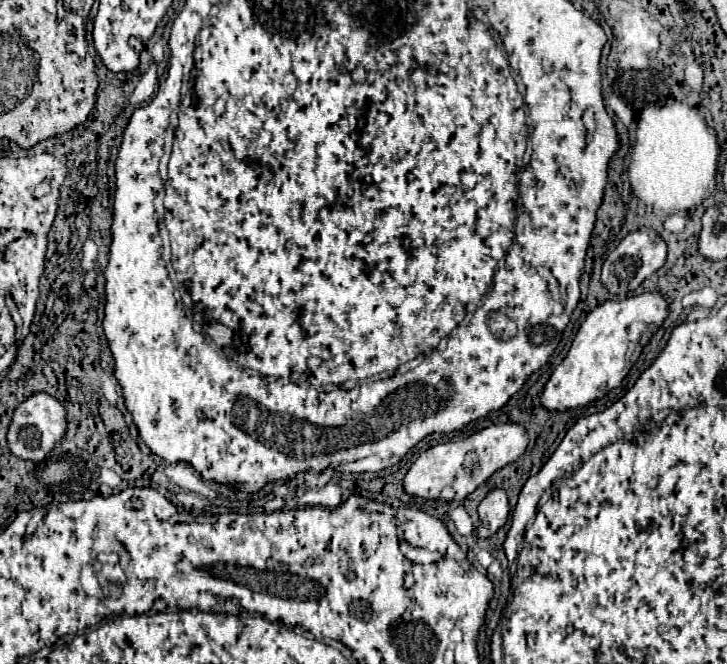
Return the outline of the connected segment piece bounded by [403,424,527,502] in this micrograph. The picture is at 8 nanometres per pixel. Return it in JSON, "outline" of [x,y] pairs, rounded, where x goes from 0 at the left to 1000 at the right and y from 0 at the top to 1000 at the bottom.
{"outline":[[[717,639],[673,642],[645,660],[629,666],[609,666],[585,678],[560,708],[554,720],[554,738],[563,747],[593,753],[593,750],[604,750],[604,741],[612,732],[620,732],[626,738],[629,756],[634,756],[651,738],[656,738],[678,711],[711,693],[722,681],[722,675],[725,675],[725,651]]]}

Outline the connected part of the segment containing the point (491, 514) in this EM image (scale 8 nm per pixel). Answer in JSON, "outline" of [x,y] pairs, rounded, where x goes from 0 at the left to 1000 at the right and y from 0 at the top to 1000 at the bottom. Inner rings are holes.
{"outline":[[[675,738],[656,765],[659,789],[656,789],[656,810],[678,807],[700,777],[700,753],[695,738]]]}

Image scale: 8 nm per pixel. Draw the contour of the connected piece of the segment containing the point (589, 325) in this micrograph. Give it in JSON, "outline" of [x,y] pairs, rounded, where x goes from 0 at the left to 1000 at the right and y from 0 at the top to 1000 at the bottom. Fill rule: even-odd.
{"outline":[[[884,440],[860,452],[838,452],[810,470],[796,491],[780,536],[750,575],[741,608],[755,620],[777,620],[807,611],[849,584],[879,539],[884,521],[920,476],[917,461],[917,452],[906,440]]]}

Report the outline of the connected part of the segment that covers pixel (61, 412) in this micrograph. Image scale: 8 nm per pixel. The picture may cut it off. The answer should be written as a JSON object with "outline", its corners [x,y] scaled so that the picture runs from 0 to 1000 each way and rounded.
{"outline":[[[59,590],[45,593],[34,605],[29,605],[18,620],[18,633],[15,633],[15,642],[10,651],[12,678],[23,690],[56,696],[76,675],[76,669],[89,657],[89,648],[92,648],[92,620],[84,611],[84,605]]]}

